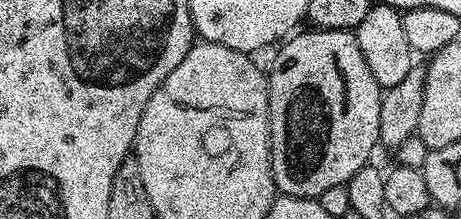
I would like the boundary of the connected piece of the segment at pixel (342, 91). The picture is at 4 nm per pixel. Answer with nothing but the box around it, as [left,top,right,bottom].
[267,29,382,200]

